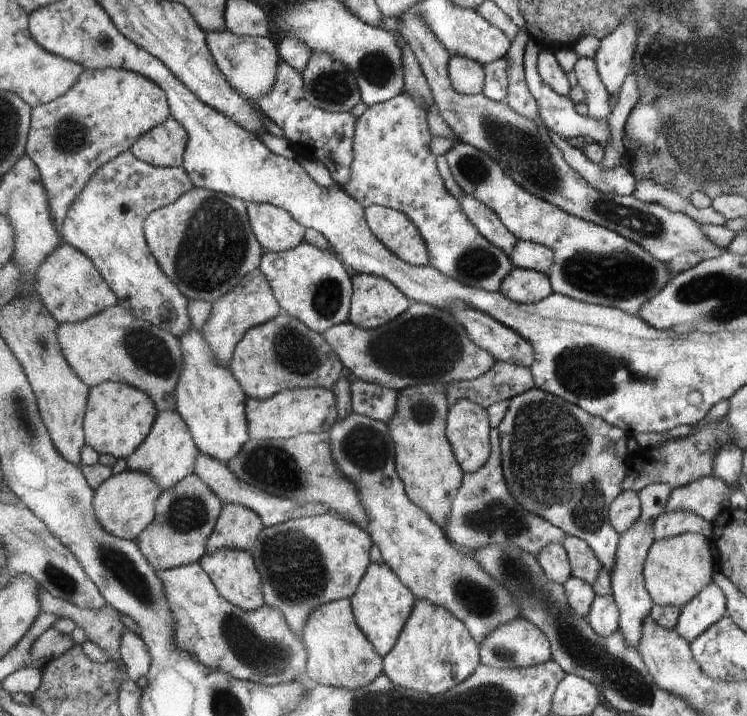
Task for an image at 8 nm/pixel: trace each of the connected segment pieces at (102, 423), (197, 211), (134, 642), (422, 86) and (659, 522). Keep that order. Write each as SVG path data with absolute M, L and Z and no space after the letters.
M103 382L90 388L90 398L83 420L86 445L99 455L111 454L117 459L126 460L146 442L157 418L157 408L149 394L123 382Z
M196 187L183 194L177 202L151 212L145 220L143 230L150 250L158 259L162 270L190 300L203 300L213 304L219 301L219 298L234 290L253 270L261 267L265 253L251 228L245 201Z
M123 622L123 634L121 634L120 652L127 668L129 677L137 683L139 678L147 676L151 669L151 654L141 635L136 634L125 622Z
M389 30L389 32L399 40L399 46L401 46L401 50L403 50L403 64L405 64L403 74L405 74L406 78L407 92L413 92L415 96L427 100L429 106L431 106L430 110L439 113L436 108L437 102L435 102L435 96L433 96L431 86L423 73L421 64L417 56L415 56L415 52L411 50L411 46L407 44L407 40L401 36L401 32L393 30Z
M688 510L661 513L652 522L653 538L662 539L681 533L701 533L708 540L712 536L712 522Z

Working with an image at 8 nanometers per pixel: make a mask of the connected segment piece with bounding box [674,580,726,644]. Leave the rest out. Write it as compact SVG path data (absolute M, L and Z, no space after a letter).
M709 581L689 602L679 607L677 634L688 644L708 626L726 616L726 602L715 581Z

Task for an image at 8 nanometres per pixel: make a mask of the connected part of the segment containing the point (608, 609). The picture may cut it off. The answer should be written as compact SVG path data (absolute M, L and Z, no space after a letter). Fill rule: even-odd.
M613 594L594 595L586 621L599 637L608 637L618 629L618 607Z

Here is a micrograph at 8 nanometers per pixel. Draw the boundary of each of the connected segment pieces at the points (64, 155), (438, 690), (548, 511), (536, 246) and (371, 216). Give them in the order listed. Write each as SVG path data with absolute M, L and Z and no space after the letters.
M123 68L86 69L65 96L32 110L32 128L26 154L37 164L43 176L50 199L51 216L59 226L63 244L66 243L63 236L65 218L79 194L83 193L91 178L95 176L95 172L119 154L130 150L143 134L163 125L169 118L172 118L172 114L165 90L147 76Z
M416 600L398 646L385 656L384 674L399 687L443 696L469 680L481 664L479 646L459 618L429 600Z
M537 386L513 397L506 413L499 428L502 467L513 498L530 513L547 519L567 535L580 538L593 551L599 564L609 572L614 566L619 535L609 522L609 508L610 502L623 491L622 478L629 471L625 440L630 438L619 428L607 424L606 420L587 414L573 403Z
M519 239L511 260L515 267L533 269L550 276L554 266L555 251L541 243Z
M377 205L367 207L365 212L373 234L395 255L412 266L430 265L431 256L426 241L409 216Z

